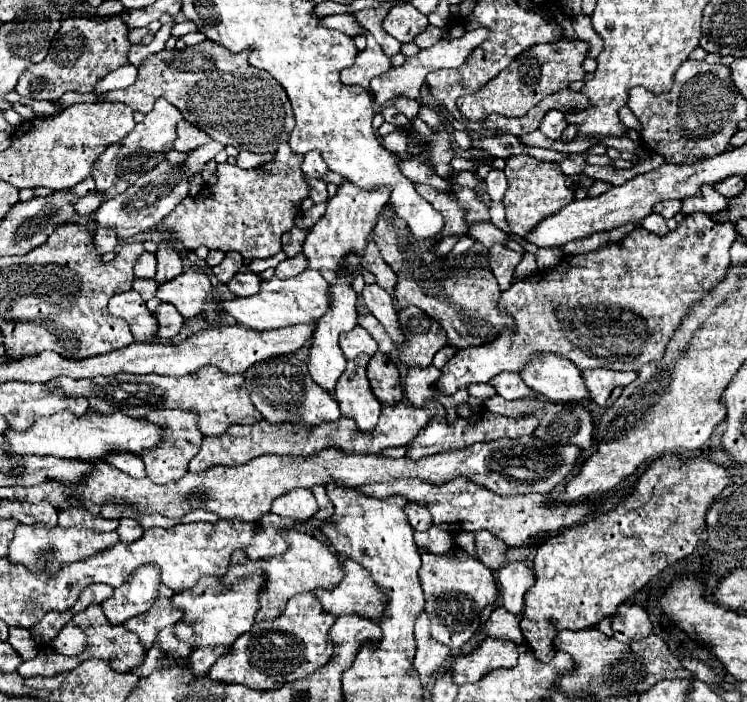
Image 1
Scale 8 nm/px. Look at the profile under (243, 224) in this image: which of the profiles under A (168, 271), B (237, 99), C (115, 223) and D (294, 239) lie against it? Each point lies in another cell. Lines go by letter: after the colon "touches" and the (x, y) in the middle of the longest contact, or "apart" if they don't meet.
A: touches (172, 245)
B: touches (277, 144)
C: touches (168, 214)
D: touches (288, 230)

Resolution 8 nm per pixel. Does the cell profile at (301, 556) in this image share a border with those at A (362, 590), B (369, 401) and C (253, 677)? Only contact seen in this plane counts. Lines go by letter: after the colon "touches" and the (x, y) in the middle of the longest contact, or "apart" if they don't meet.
A: touches (336, 584)
B: apart
C: touches (284, 608)

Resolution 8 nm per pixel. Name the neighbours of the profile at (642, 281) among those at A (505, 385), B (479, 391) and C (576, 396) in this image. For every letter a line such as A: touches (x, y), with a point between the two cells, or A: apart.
A: touches (504, 372)
B: touches (477, 383)
C: touches (556, 355)

